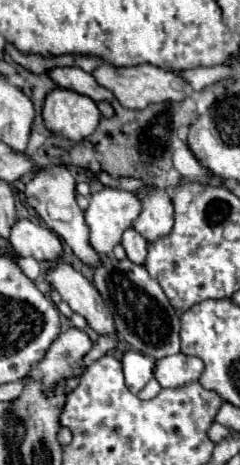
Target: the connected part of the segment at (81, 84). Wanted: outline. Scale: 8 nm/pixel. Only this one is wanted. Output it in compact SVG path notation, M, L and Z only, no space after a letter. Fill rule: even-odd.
M62 67L62 69L54 69L48 73L52 77L52 81L58 85L58 87L64 87L64 89L72 89L80 95L86 95L90 97L92 101L112 101L114 95L106 89L106 87L100 87L100 83L96 83L96 79L90 75L90 73L84 73L82 69L78 67Z

